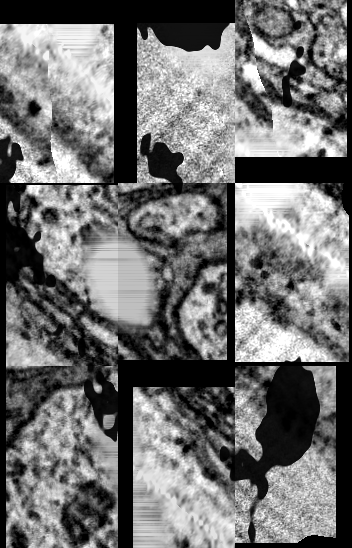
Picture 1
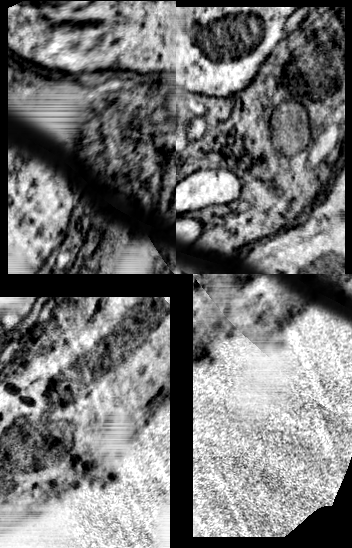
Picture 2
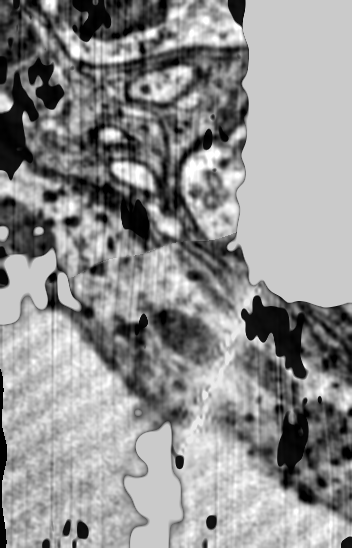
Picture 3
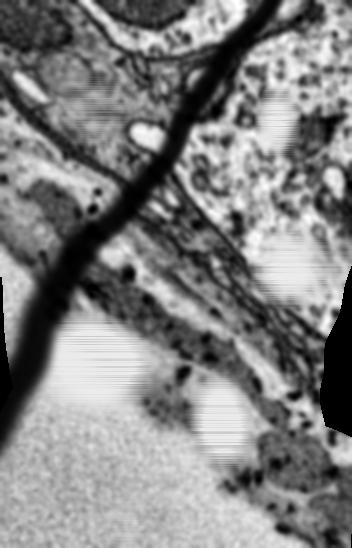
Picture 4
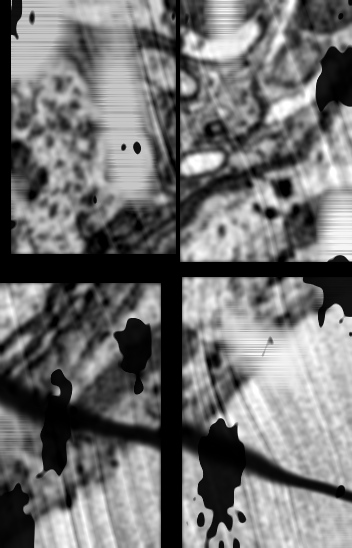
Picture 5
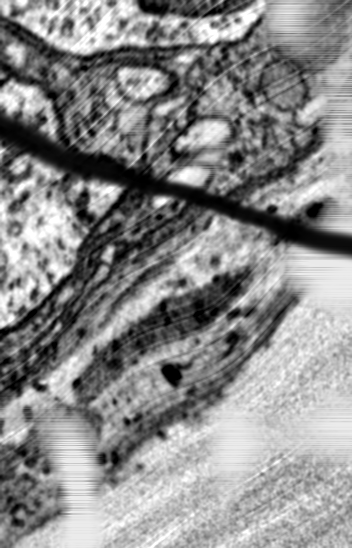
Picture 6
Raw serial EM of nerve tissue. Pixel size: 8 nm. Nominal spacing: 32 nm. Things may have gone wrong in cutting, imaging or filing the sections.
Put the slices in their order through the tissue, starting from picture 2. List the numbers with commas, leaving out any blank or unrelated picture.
2, 4, 6, 3, 5, 1

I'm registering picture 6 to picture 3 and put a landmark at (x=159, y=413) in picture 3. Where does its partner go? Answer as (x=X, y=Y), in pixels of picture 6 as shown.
(x=208, y=393)

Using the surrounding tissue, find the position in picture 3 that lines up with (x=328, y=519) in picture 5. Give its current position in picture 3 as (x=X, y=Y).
(x=57, y=527)

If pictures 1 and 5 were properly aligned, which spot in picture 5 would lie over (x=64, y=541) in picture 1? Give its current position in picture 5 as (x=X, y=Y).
(x=46, y=203)

